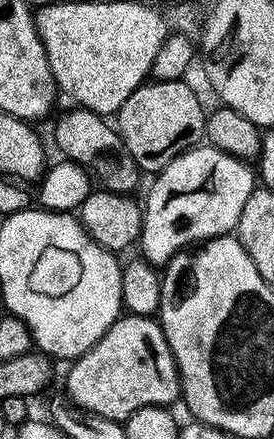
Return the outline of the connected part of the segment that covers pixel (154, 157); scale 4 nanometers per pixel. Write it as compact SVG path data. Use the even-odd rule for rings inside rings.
M146 81L117 110L115 128L121 135L123 151L137 162L141 171L156 173L205 139L206 118L206 108L201 108L201 99L189 81Z

